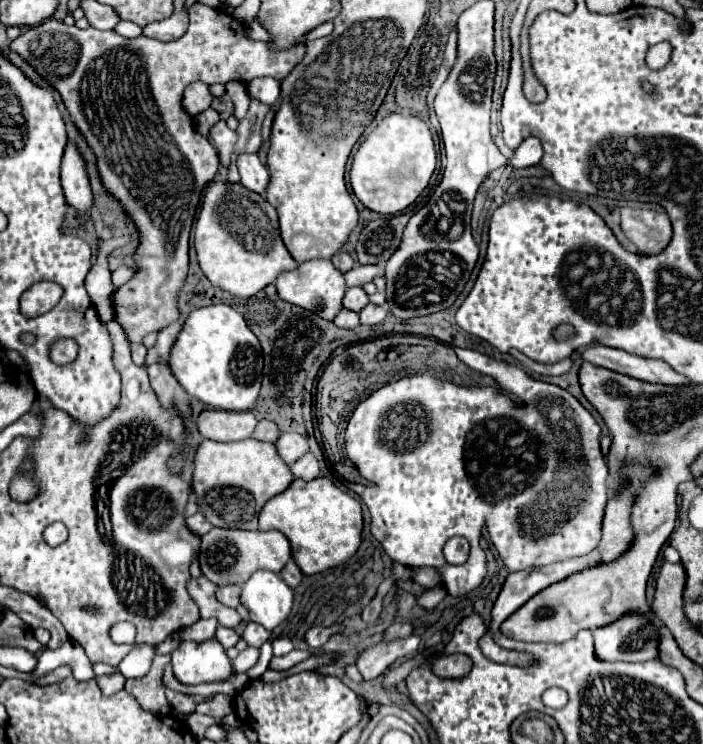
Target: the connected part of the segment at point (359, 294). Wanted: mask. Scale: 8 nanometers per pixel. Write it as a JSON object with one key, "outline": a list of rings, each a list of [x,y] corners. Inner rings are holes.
{"outline":[[[360,286],[348,288],[348,290],[346,290],[346,296],[344,296],[344,308],[354,310],[354,312],[360,312],[368,302],[370,302],[370,300],[368,300],[366,292],[364,292]]]}

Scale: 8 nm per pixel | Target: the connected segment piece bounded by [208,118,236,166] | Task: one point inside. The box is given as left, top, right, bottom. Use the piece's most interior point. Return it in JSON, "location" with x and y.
{"location":[221,136]}

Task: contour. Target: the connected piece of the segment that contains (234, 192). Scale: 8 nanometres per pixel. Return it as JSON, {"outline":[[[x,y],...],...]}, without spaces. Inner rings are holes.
{"outline":[[[214,180],[204,192],[202,210],[196,222],[194,248],[200,270],[212,282],[238,298],[250,298],[284,270],[294,270],[298,262],[288,254],[278,228],[278,216],[264,196],[244,188],[240,182]]]}

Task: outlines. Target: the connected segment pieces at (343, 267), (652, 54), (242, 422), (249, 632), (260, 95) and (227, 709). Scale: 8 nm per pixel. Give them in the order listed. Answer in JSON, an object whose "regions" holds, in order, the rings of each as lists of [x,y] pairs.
{"regions":[[[[340,250],[340,252],[336,252],[336,254],[332,256],[332,264],[334,264],[340,272],[348,272],[356,262],[354,262],[354,258],[352,258],[350,254],[346,254],[344,250]]],[[[660,42],[648,50],[648,64],[654,68],[660,68],[670,58],[670,42]]],[[[204,410],[200,412],[196,426],[204,438],[216,442],[246,440],[256,428],[254,412],[228,412],[228,410]]],[[[248,622],[242,638],[248,642],[248,646],[254,646],[254,648],[260,648],[268,638],[270,638],[270,632],[264,630],[260,624],[254,624],[254,622]]],[[[256,78],[246,84],[246,92],[250,98],[256,98],[262,104],[272,106],[278,102],[278,96],[280,96],[280,82],[272,78]]],[[[216,694],[212,700],[198,704],[196,710],[198,710],[200,714],[208,714],[208,716],[214,716],[216,720],[220,720],[220,718],[224,718],[226,714],[234,712],[234,702],[232,702],[232,698],[226,696],[226,694]]]]}

